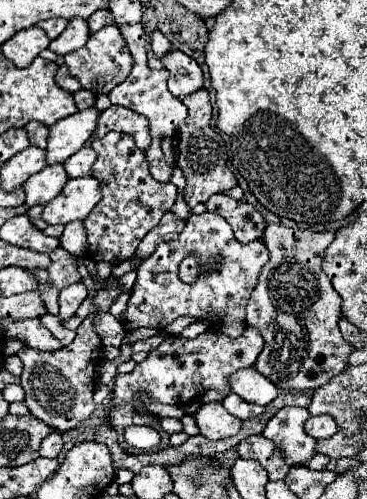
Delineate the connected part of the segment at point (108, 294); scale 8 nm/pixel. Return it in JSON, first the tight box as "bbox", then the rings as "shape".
{"bbox":[17,277,121,431],"shape":[[[115,277],[109,279],[109,285],[99,289],[93,297],[95,313],[85,317],[77,329],[77,337],[71,345],[57,351],[37,351],[37,349],[21,349],[17,355],[23,361],[21,387],[25,389],[25,405],[31,415],[45,421],[57,431],[67,431],[77,427],[81,421],[89,419],[95,411],[93,391],[95,391],[95,367],[101,359],[101,337],[95,333],[95,317],[99,313],[107,313],[115,299],[121,295],[121,285]]]}

